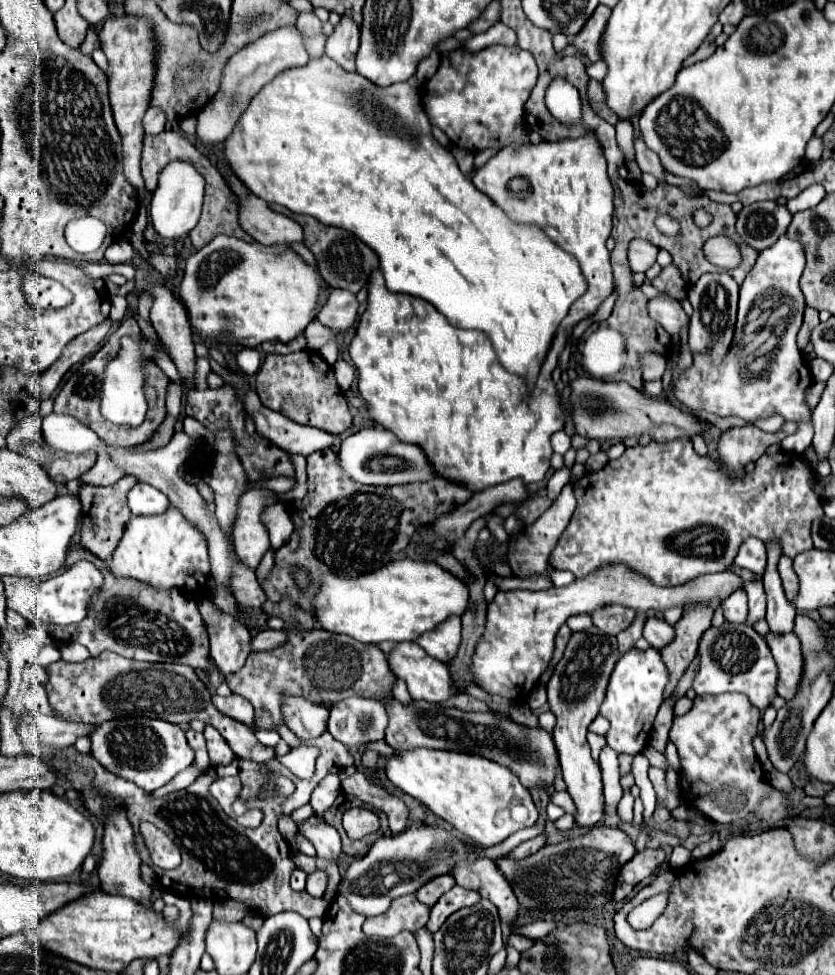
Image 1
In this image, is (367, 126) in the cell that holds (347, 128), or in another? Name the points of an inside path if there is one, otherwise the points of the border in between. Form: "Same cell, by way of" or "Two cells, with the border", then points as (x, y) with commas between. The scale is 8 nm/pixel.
Same cell, by way of (356, 120)

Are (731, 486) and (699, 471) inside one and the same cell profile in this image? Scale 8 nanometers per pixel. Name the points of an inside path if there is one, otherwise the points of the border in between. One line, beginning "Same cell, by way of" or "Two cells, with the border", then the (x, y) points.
Same cell, by way of (715, 476)

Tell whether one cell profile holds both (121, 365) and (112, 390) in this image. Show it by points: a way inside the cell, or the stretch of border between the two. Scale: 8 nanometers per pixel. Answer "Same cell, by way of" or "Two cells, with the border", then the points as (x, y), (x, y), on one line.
Same cell, by way of (124, 383)

